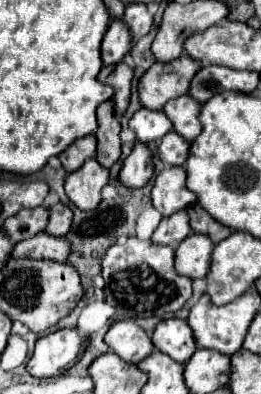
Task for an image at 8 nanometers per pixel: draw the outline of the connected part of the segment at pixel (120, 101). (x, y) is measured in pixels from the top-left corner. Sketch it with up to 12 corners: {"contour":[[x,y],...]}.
{"contour":[[104,66],[98,80],[114,86],[116,116],[128,108],[134,68]]}

